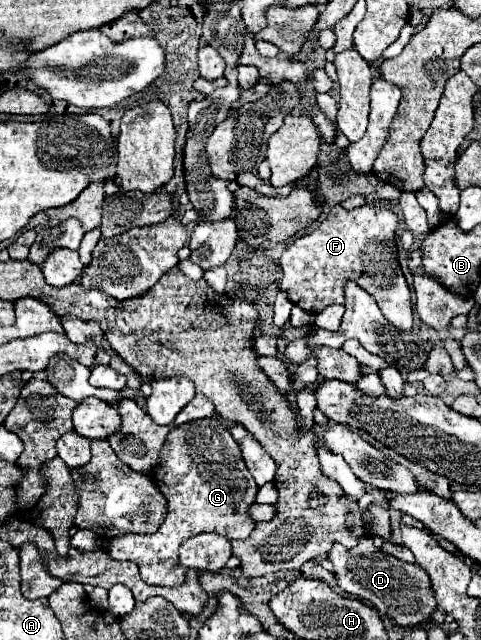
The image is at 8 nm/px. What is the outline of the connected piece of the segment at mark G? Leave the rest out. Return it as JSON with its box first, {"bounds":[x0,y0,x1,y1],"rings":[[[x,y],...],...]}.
{"bounds":[103,417,259,587],"rings":[[[215,417],[199,419],[195,429],[189,423],[181,425],[181,427],[173,429],[169,433],[167,441],[163,443],[163,449],[161,449],[163,453],[159,453],[159,463],[153,467],[153,473],[151,473],[155,485],[159,485],[159,491],[167,499],[167,517],[161,523],[161,527],[157,529],[157,533],[153,533],[153,535],[127,533],[127,535],[107,539],[103,543],[103,549],[111,559],[135,561],[139,565],[141,579],[149,585],[161,585],[161,587],[183,585],[185,569],[175,569],[173,565],[177,563],[177,557],[179,557],[177,549],[185,539],[205,533],[205,531],[223,535],[227,539],[245,539],[251,533],[251,529],[255,529],[255,521],[249,515],[249,507],[255,503],[259,487],[257,487],[255,479],[251,477],[249,469],[245,467],[245,461],[241,457],[241,447],[231,437],[229,429],[225,429],[223,425],[213,425],[211,421],[219,421],[219,419],[215,419]]]}

